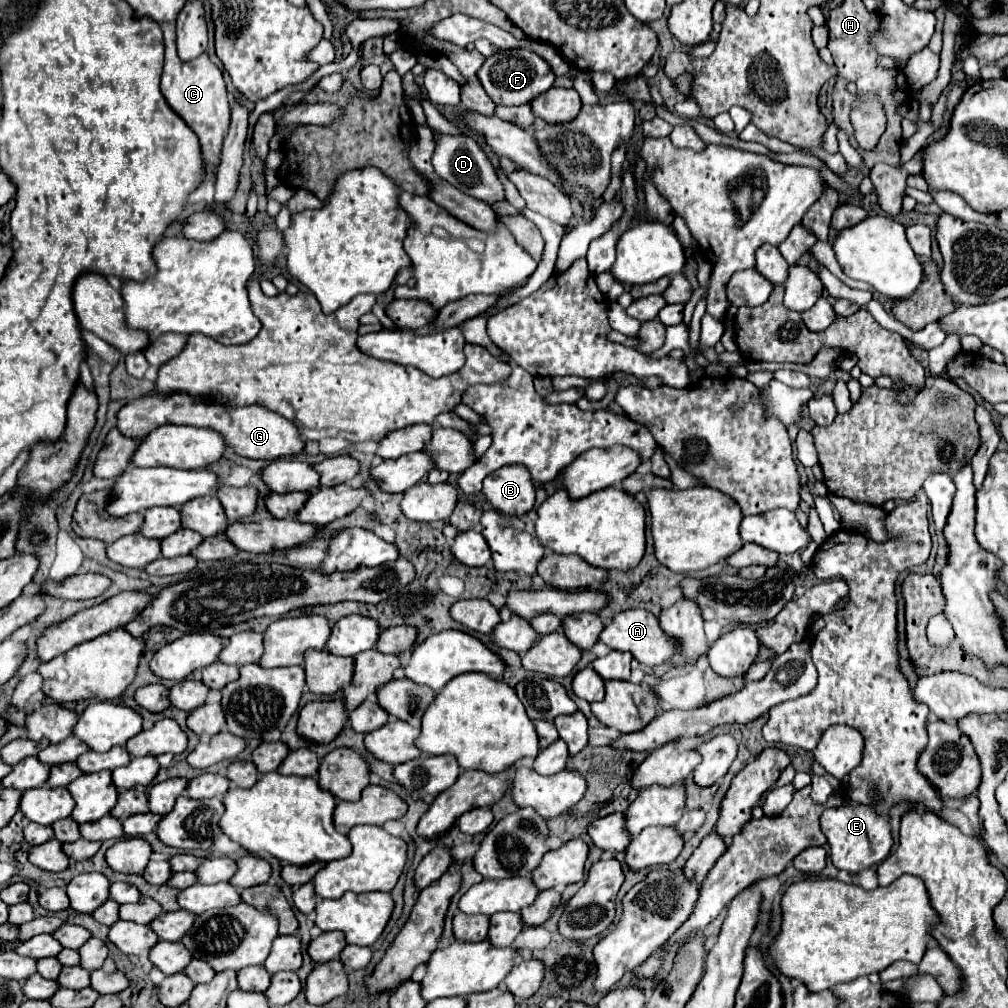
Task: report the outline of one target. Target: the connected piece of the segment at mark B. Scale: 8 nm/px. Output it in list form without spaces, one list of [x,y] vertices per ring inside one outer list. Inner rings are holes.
[[[502,466],[486,478],[482,494],[508,516],[524,516],[534,506],[534,484],[524,466]]]

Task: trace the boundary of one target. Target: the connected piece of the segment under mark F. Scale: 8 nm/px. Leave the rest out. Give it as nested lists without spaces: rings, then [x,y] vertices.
[[[512,48],[512,50],[498,50],[490,58],[484,60],[482,68],[478,70],[478,80],[484,86],[486,94],[494,100],[494,104],[504,104],[504,106],[520,106],[528,104],[542,92],[550,90],[554,84],[554,72],[550,64],[534,54],[532,50],[524,48]]]

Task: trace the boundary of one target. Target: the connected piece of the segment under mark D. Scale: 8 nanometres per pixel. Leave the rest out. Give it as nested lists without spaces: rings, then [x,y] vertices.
[[[434,132],[434,134],[436,134],[436,138],[434,138],[436,150],[432,156],[432,164],[434,164],[434,170],[440,178],[450,182],[458,190],[466,192],[468,196],[474,196],[474,198],[484,200],[488,204],[504,200],[504,188],[496,176],[496,170],[490,164],[488,156],[482,152],[482,148],[476,144],[474,138],[470,138],[470,136],[446,136],[440,132]]]

